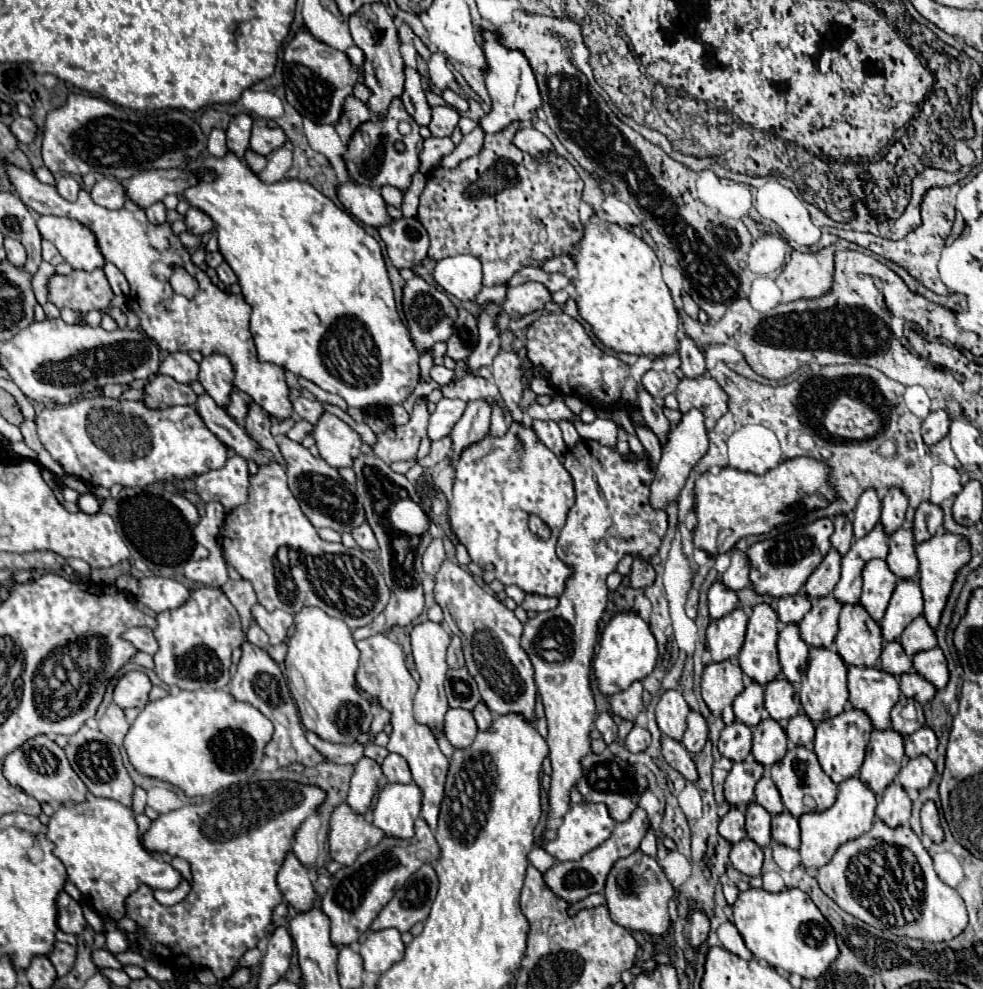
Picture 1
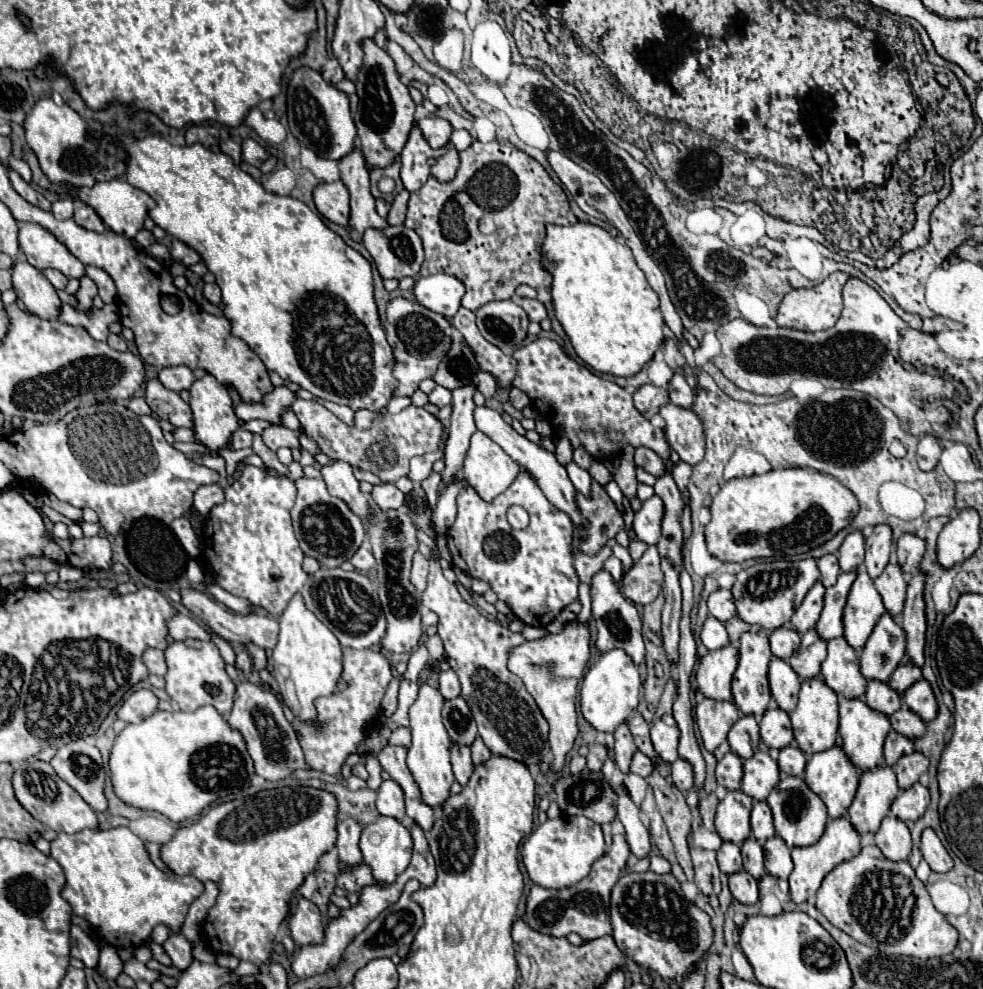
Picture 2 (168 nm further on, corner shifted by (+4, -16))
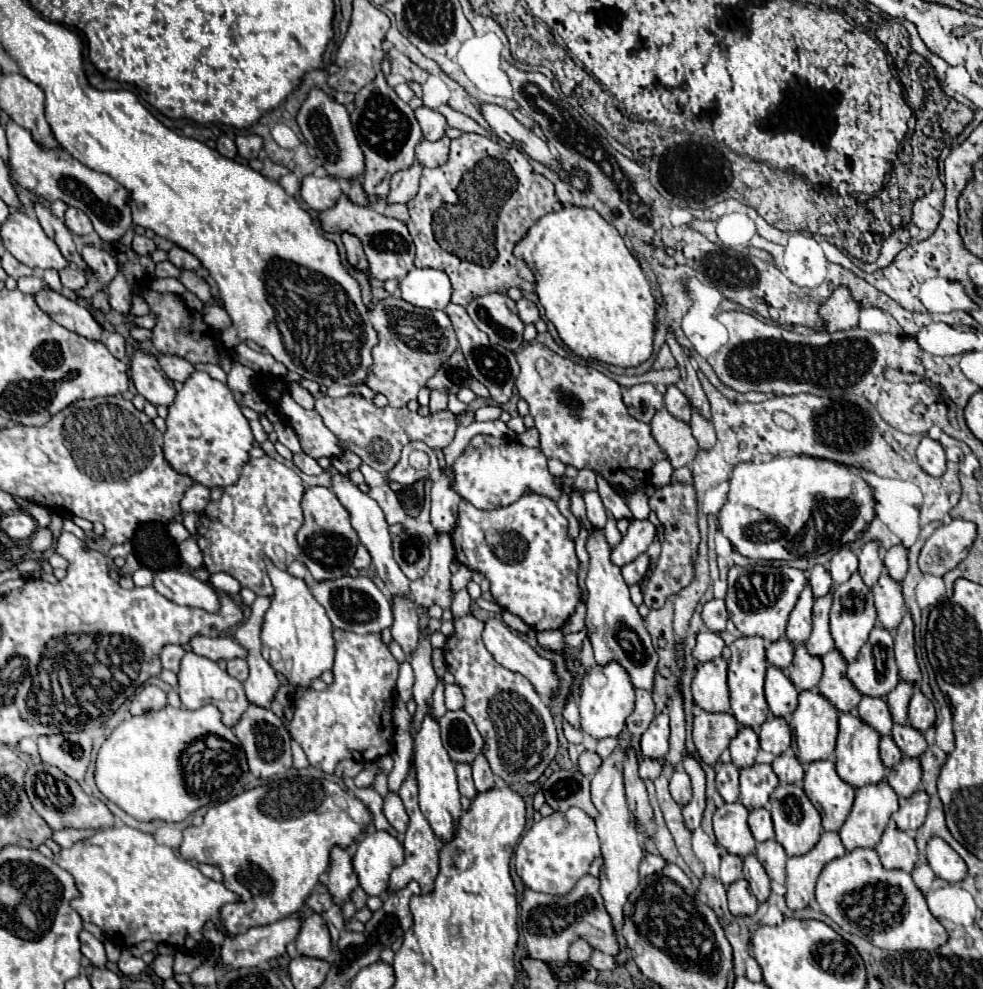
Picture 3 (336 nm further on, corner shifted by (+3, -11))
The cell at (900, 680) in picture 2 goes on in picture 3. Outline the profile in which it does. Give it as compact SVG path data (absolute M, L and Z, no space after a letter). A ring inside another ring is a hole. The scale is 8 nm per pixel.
M900 681L896 685L896 689L886 695L886 703L890 707L894 723L900 723L900 725L908 723L908 701L910 701L912 693L914 693L914 687L910 683Z

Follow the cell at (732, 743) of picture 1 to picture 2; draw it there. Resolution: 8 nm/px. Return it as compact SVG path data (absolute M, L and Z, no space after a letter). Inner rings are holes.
M727 752L715 768L717 782L723 784L727 790L737 790L741 788L741 778L743 778L743 760L735 752Z

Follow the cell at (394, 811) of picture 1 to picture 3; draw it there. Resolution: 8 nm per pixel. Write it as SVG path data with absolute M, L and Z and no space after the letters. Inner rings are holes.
M376 831L358 843L354 871L360 887L370 897L380 897L388 889L390 873L404 863L404 847L386 831Z

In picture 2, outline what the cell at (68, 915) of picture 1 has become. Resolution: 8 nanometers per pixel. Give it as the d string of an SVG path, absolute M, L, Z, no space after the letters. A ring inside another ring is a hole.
M75 924L71 926L71 956L79 958L89 968L95 968L99 958L99 946L95 940Z

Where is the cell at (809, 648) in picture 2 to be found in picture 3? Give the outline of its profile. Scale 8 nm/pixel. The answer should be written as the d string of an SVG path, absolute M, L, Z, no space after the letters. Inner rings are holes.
M798 645L796 653L794 653L794 661L786 669L786 675L796 685L796 689L812 691L812 689L816 689L816 685L820 681L822 661L820 661L820 657L808 655L804 645Z

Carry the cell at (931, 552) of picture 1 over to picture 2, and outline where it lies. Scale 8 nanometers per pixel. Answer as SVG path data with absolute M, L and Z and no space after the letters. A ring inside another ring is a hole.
M919 570L913 574L907 586L907 600L905 600L905 610L903 610L903 622L901 626L907 632L907 658L913 660L913 664L923 666L925 656L925 630L927 630L927 616L925 616L925 580L927 576Z

